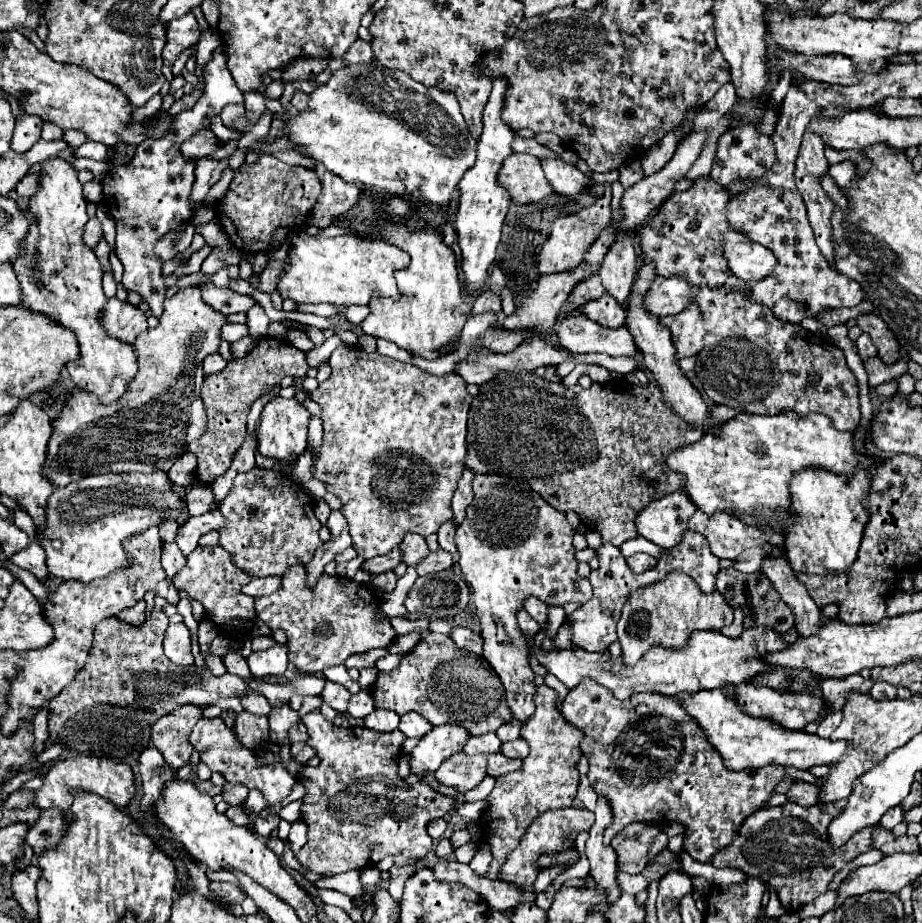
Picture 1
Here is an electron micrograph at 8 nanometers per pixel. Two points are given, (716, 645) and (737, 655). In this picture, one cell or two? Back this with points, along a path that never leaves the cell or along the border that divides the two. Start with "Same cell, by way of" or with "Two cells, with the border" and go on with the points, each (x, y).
Same cell, by way of (729, 645)

